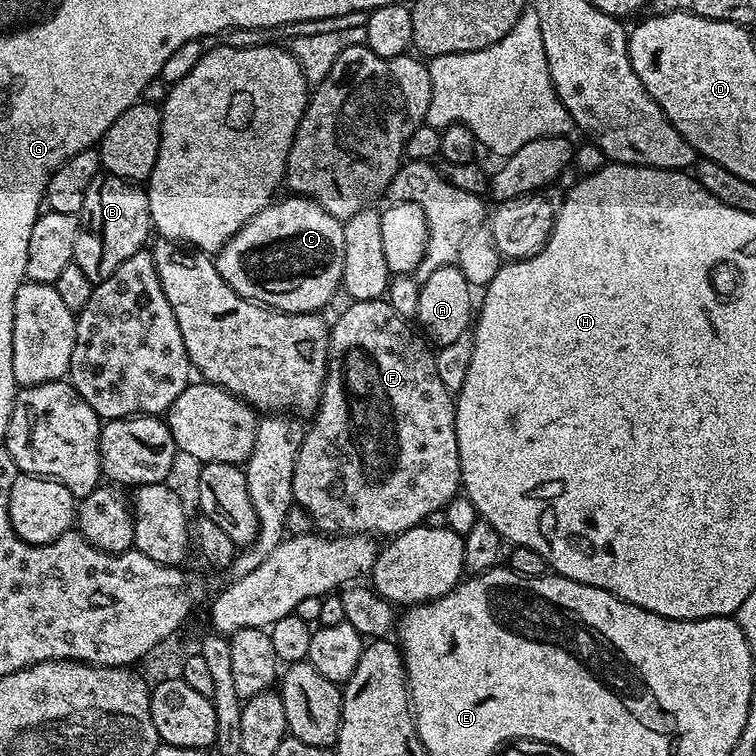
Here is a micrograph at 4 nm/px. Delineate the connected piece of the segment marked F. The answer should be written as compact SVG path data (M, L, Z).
M387 299L358 301L352 300L338 322L330 325L328 333L328 369L324 378L324 388L320 392L320 405L311 417L312 425L307 425L304 441L294 462L292 498L304 508L313 525L324 534L359 536L367 534L373 538L391 538L400 532L425 523L428 515L444 509L461 491L460 459L458 458L458 438L456 437L456 402L453 393L442 386L438 378L438 366L433 349L417 333L412 333L413 325L394 312Z

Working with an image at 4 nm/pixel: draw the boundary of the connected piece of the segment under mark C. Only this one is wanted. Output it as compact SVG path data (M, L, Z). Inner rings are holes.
M295 194L287 198L289 200L273 199L272 203L258 210L258 214L251 216L215 253L216 269L246 300L255 300L257 304L275 308L278 312L319 313L331 296L341 289L344 225L313 200Z

